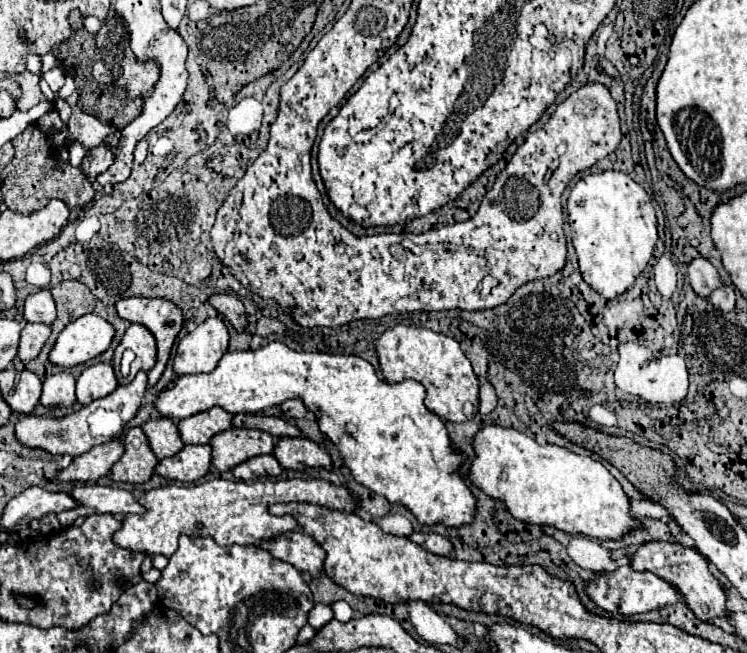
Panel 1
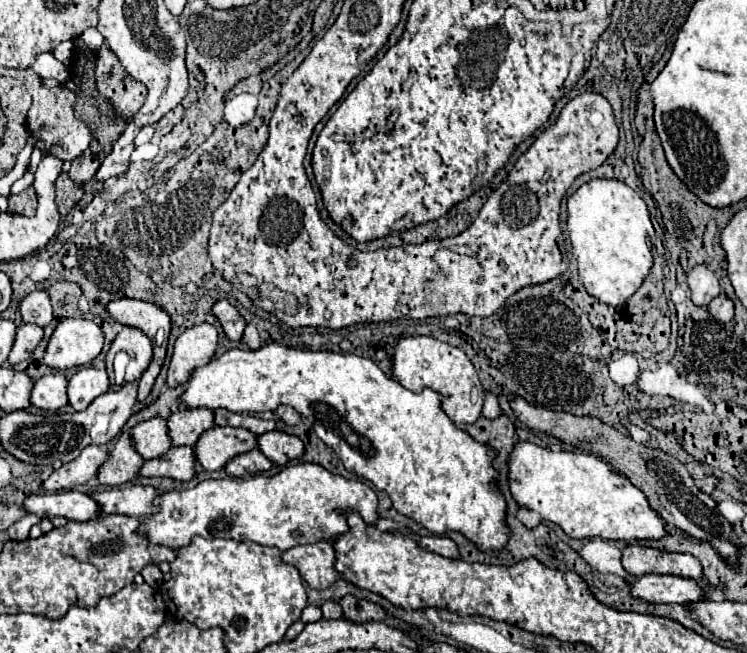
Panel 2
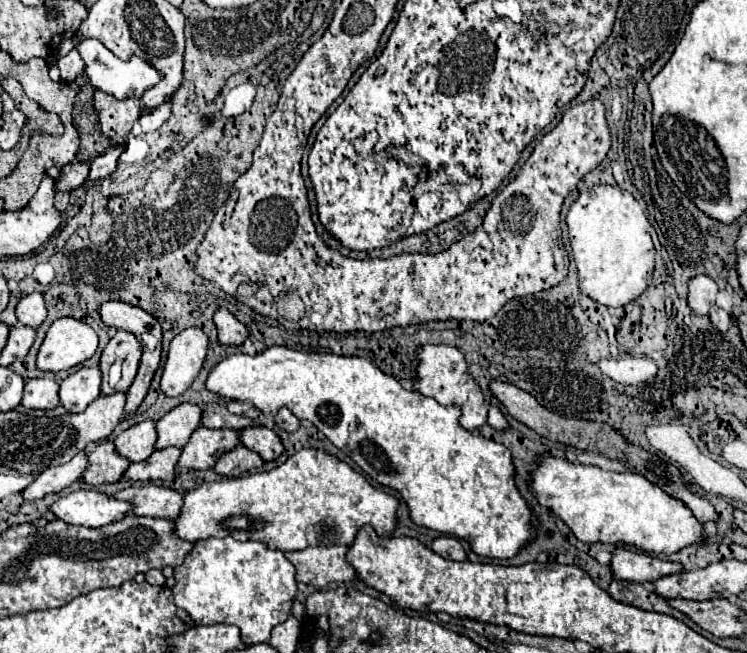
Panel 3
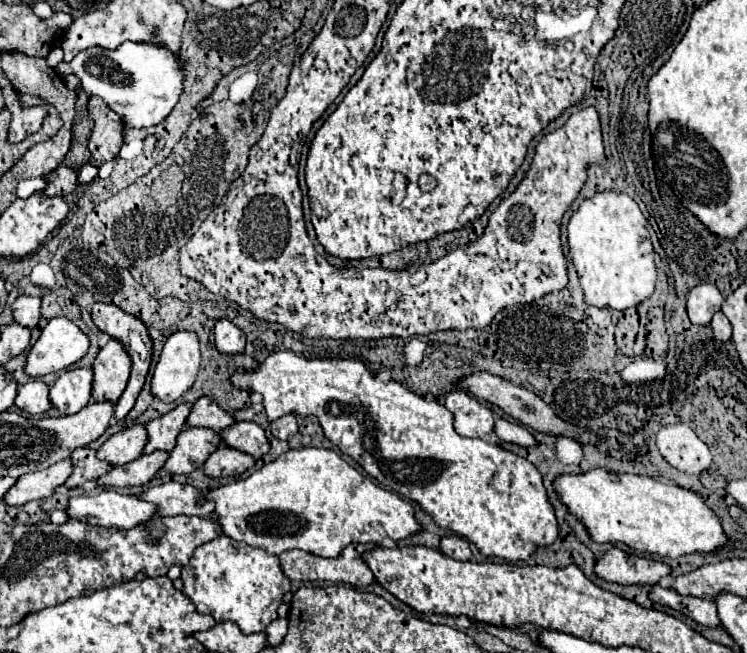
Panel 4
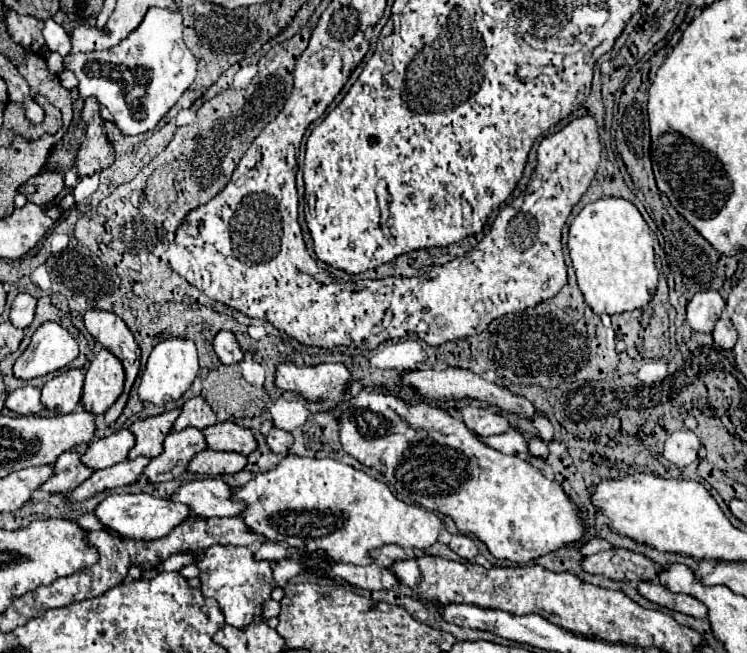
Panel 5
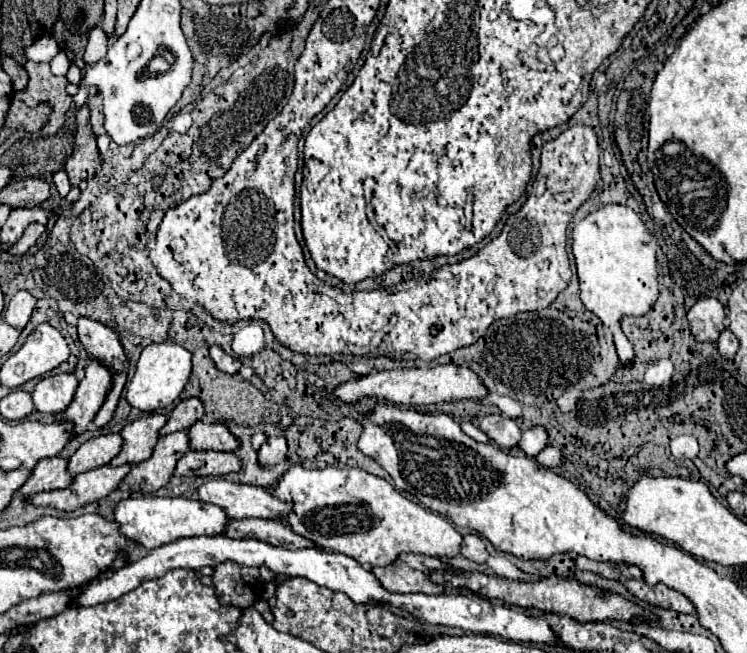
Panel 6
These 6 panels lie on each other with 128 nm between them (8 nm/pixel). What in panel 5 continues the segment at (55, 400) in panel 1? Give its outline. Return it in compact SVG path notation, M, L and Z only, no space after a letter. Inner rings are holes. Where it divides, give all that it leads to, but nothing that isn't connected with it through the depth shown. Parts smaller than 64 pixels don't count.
M22 386L14 392L8 394L6 404L4 404L10 412L14 414L22 414L22 416L30 416L30 414L38 414L42 410L42 402L40 402L40 390L34 386Z

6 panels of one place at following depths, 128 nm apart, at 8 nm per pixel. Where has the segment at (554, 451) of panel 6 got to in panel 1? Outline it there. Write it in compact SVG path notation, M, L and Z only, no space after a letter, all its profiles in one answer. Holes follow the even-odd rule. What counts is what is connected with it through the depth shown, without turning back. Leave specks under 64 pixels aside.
M490 382L480 384L480 414L490 414L498 404L494 386Z

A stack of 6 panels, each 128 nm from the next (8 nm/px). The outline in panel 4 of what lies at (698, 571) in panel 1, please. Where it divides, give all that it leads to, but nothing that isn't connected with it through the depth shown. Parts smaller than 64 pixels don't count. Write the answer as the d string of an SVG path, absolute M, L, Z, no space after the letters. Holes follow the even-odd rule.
M610 548L600 560L594 564L596 576L616 582L616 584L658 584L658 580L670 574L670 568L664 562L634 556L620 548Z

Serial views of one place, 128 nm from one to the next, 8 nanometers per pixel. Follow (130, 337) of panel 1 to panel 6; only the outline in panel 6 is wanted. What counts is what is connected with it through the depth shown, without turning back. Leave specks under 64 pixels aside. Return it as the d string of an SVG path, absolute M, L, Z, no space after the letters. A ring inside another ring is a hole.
M90 360L84 378L78 382L74 400L60 414L60 420L72 424L74 436L86 432L86 426L92 422L92 418L104 404L104 398L110 390L110 380L112 380L110 368L98 364L96 360Z

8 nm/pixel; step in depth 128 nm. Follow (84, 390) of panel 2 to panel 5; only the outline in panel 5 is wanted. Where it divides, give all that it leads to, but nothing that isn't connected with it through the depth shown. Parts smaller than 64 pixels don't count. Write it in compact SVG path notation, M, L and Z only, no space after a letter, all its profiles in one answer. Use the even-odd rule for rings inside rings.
M68 370L48 380L40 390L40 402L44 408L58 414L70 414L80 404L84 384L84 370Z

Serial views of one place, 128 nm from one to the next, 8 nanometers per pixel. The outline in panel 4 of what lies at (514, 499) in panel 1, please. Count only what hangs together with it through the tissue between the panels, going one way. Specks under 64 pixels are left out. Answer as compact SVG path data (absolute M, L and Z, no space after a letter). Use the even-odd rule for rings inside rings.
M606 470L558 476L554 488L568 510L586 524L596 542L624 542L640 552L668 558L692 552L716 552L728 546L720 518L706 506L702 494L694 490L662 484L650 476L614 474Z

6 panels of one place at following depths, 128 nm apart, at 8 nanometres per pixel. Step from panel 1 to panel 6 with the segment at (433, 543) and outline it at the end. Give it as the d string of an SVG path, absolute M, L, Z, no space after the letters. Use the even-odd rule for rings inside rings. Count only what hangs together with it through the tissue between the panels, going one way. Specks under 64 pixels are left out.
M468 534L468 536L464 536L464 542L462 542L462 552L460 552L462 556L466 556L468 560L474 560L474 562L478 562L478 564L484 564L486 560L488 560L488 550L486 550L486 546L484 546L484 542L482 542L482 538L480 536L476 536L476 534Z

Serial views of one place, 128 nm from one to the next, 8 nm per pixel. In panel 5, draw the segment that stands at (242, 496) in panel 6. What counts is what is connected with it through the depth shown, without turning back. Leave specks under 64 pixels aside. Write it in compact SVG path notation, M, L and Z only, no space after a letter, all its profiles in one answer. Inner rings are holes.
M220 478L196 480L178 488L176 494L170 496L174 502L184 502L196 516L212 518L212 516L240 516L244 512L244 504L232 500L234 490Z

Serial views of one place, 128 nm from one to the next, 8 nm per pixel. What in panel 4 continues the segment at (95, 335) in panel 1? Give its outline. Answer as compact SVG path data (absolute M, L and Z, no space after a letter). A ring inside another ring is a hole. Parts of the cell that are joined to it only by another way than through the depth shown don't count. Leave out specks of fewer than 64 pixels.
M52 318L44 328L42 328L42 334L38 338L38 342L30 348L28 352L28 358L26 358L26 366L24 366L24 372L32 378L40 378L44 374L50 374L50 372L58 372L58 370L64 370L68 366L72 366L74 362L78 362L86 352L88 352L88 338L84 336L84 332L74 324L70 322L68 318Z

